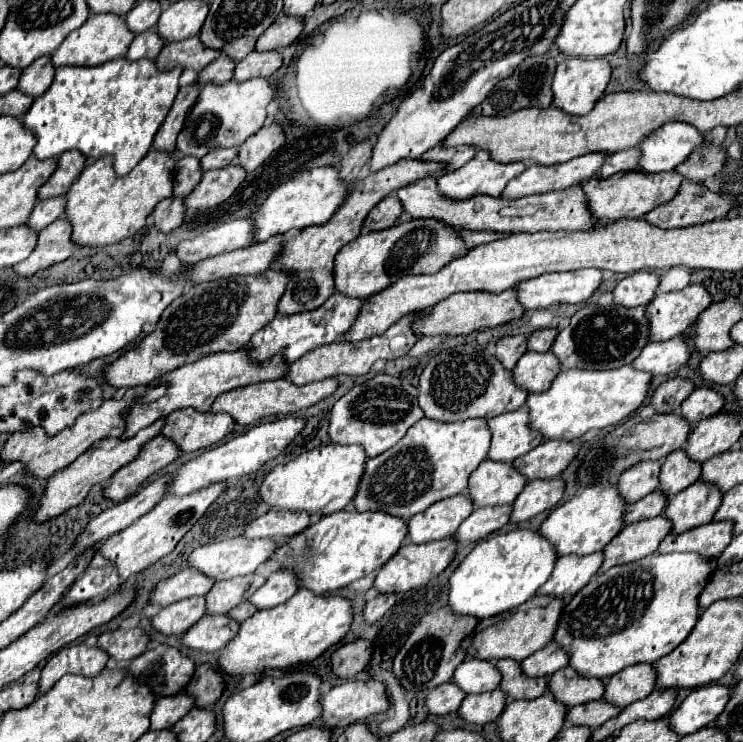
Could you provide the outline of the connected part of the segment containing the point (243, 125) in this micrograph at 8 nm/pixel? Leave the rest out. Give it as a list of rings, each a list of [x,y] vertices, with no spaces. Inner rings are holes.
[[[251,78],[245,82],[229,80],[227,84],[205,84],[187,116],[187,124],[177,138],[177,150],[183,156],[203,158],[215,148],[239,148],[251,134],[255,134],[265,118],[267,104],[273,100],[273,88],[267,78]]]

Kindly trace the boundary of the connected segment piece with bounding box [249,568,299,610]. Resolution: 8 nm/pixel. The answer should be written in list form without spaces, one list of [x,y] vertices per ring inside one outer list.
[[[277,570],[273,572],[267,582],[249,598],[251,604],[255,604],[259,610],[273,608],[277,604],[287,602],[295,592],[299,590],[299,576],[291,570]]]

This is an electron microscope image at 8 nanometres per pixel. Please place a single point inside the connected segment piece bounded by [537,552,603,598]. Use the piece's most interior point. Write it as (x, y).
(571, 573)

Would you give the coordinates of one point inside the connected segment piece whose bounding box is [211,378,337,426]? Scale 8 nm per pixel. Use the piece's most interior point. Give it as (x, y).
(247, 405)

